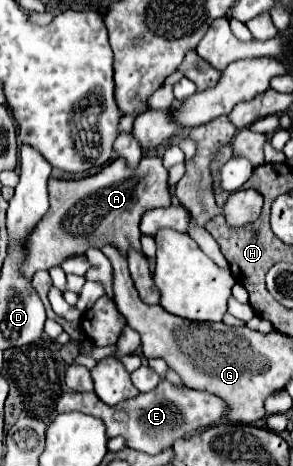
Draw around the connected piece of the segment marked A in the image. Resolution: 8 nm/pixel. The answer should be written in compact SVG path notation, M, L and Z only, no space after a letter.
M143 157L137 169L129 169L123 159L115 159L99 173L77 181L51 177L49 199L49 213L39 221L25 245L27 255L23 261L23 275L27 275L27 279L31 279L35 271L49 271L51 267L61 265L67 257L83 255L89 247L101 249L103 245L111 243L123 255L127 255L127 247L141 251L141 233L137 233L141 215L147 209L171 205L167 169L163 167L161 157Z

